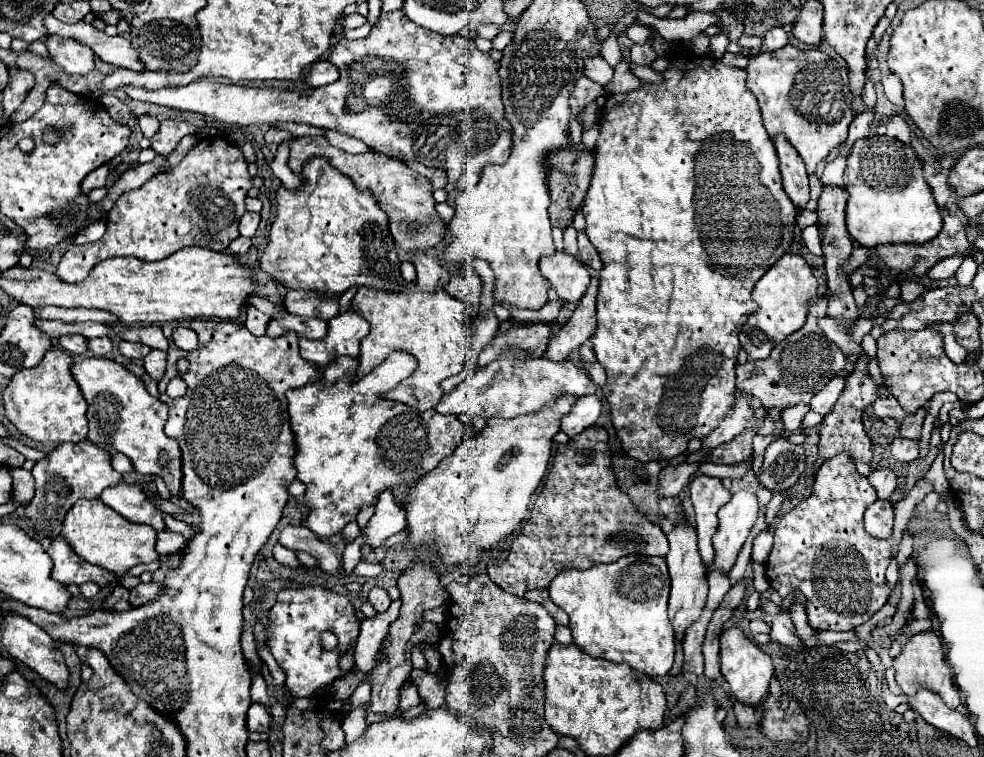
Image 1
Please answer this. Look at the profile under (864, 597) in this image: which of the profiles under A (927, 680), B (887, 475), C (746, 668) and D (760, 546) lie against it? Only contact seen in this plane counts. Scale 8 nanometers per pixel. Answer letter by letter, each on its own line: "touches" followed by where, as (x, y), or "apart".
A: apart
B: touches (872, 486)
C: apart
D: touches (768, 553)

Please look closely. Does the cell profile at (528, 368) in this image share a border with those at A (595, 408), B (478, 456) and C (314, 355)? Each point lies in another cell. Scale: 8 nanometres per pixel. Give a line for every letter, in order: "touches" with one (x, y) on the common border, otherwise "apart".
A: touches (586, 394)
B: touches (533, 412)
C: apart

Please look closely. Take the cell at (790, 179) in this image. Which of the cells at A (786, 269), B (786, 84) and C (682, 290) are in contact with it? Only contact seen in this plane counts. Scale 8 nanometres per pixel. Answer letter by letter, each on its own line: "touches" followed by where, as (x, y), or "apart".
A: apart
B: touches (796, 151)
C: touches (781, 177)

